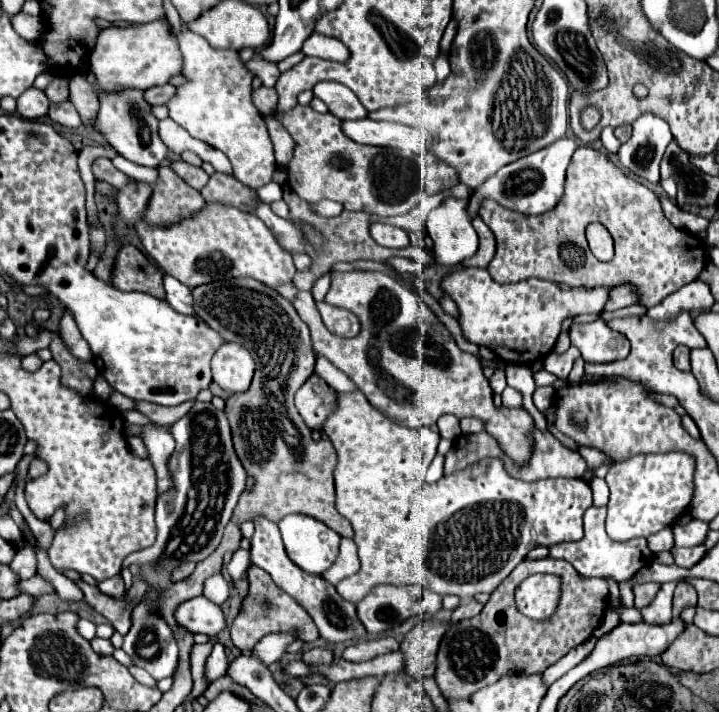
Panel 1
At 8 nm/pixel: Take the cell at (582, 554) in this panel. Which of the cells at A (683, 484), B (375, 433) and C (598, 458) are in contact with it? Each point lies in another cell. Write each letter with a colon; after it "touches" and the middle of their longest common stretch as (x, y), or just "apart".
A: touches (615, 539)
B: touches (583, 528)
C: apart

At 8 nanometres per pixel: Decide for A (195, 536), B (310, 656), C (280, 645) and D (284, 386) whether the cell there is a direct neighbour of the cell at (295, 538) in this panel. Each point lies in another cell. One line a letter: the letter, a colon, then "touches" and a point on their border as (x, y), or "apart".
A: apart
B: apart
C: apart
D: touches (316, 519)

